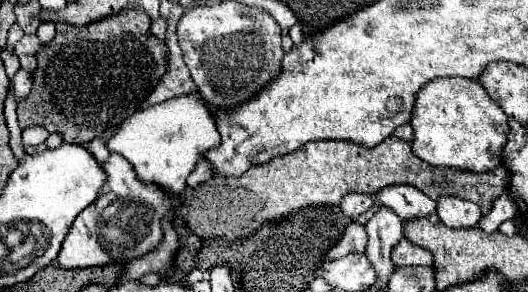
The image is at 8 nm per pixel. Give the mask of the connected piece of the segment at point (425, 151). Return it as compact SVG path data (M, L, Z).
M436 78L424 84L416 94L410 126L414 130L412 152L432 166L450 166L472 172L486 172L500 166L498 150L502 150L508 130L506 116L474 80Z

